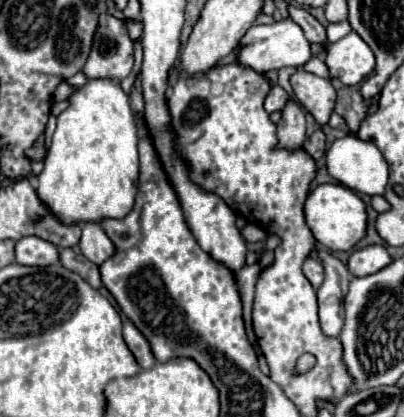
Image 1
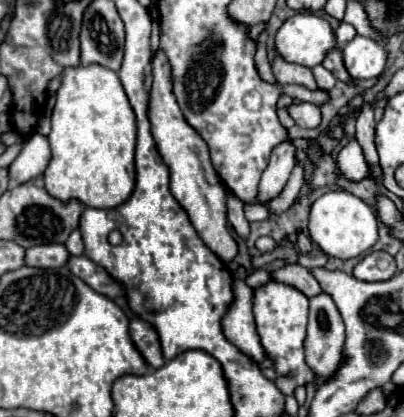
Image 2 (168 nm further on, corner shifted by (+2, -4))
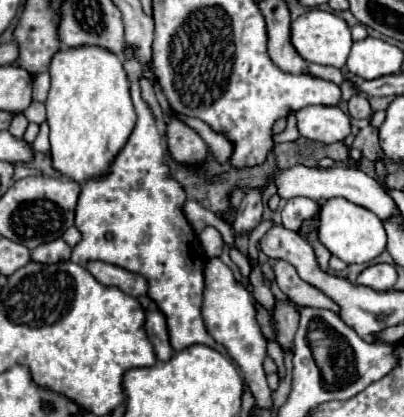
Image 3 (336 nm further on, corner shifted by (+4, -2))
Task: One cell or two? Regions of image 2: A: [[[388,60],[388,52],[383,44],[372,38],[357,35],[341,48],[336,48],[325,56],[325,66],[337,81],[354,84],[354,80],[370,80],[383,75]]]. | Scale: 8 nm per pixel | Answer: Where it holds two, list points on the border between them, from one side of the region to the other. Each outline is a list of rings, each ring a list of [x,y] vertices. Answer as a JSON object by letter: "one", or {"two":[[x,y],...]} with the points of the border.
{"A":{"two":[[340,48],[345,69],[355,79]]}}

